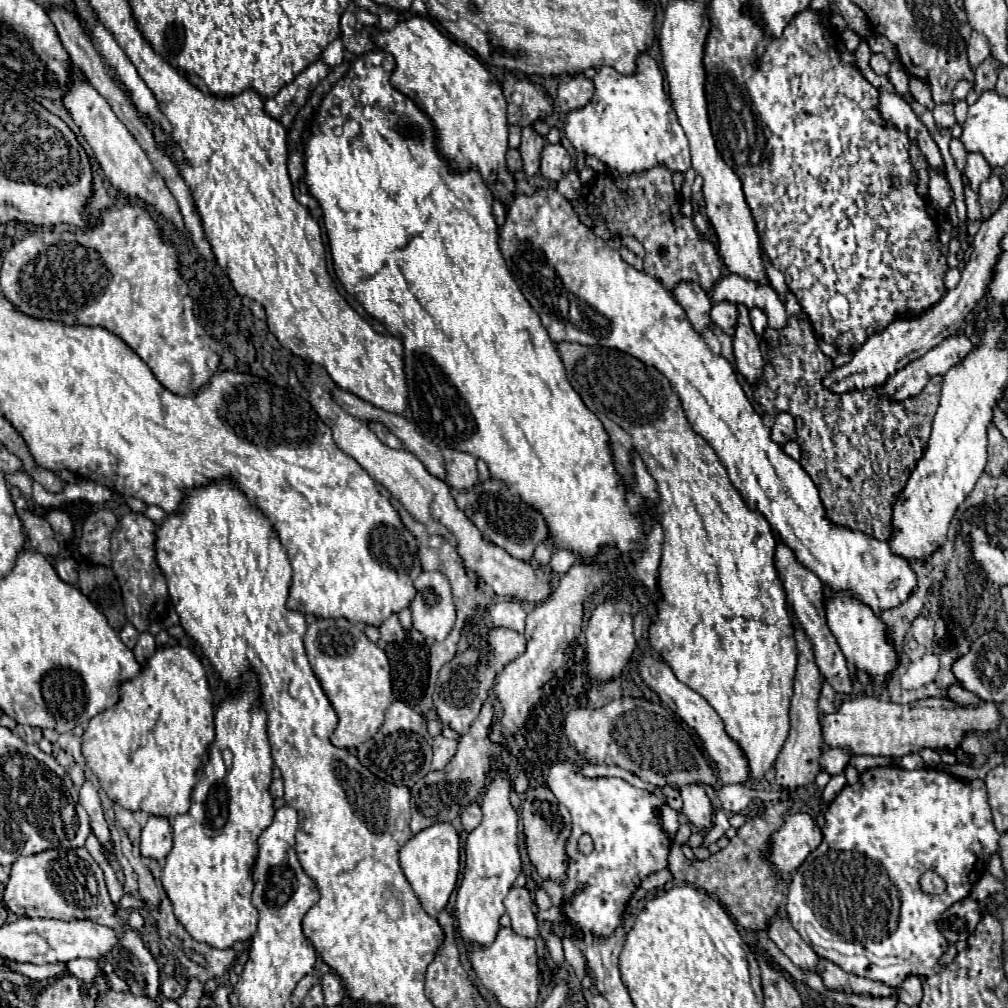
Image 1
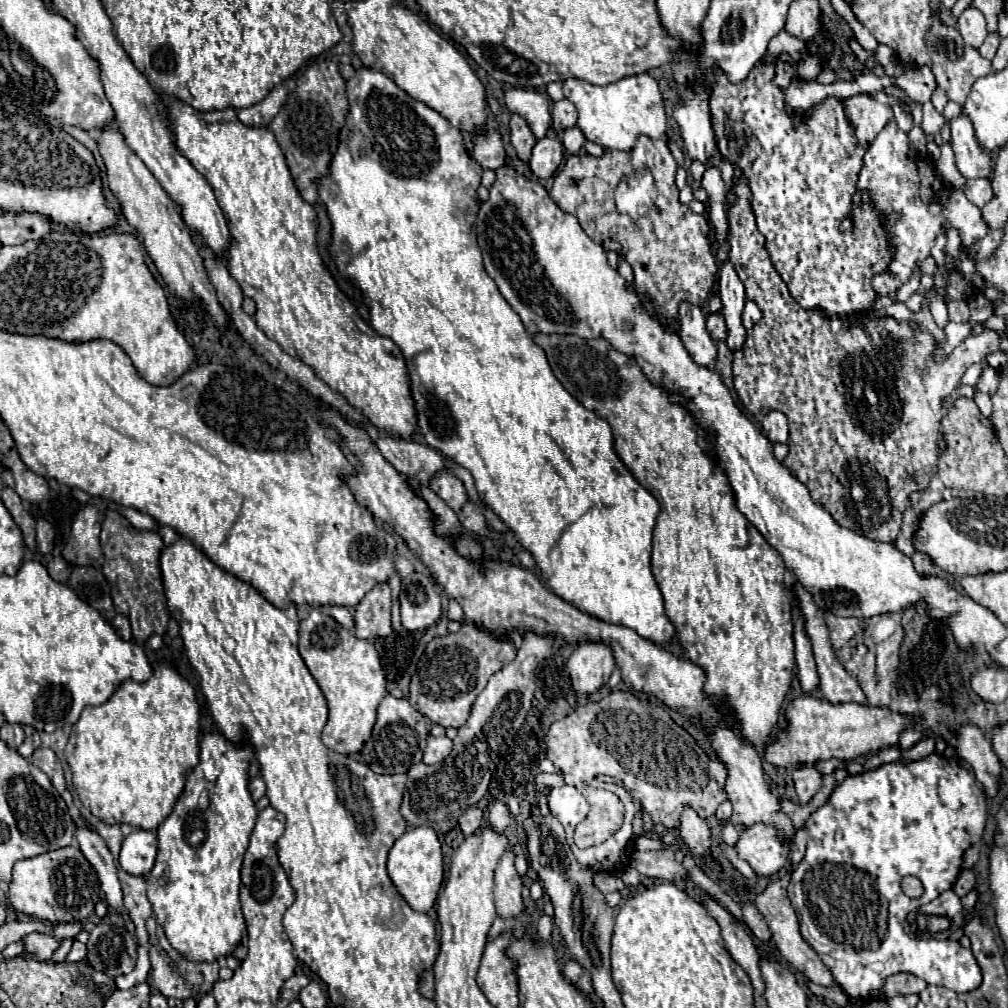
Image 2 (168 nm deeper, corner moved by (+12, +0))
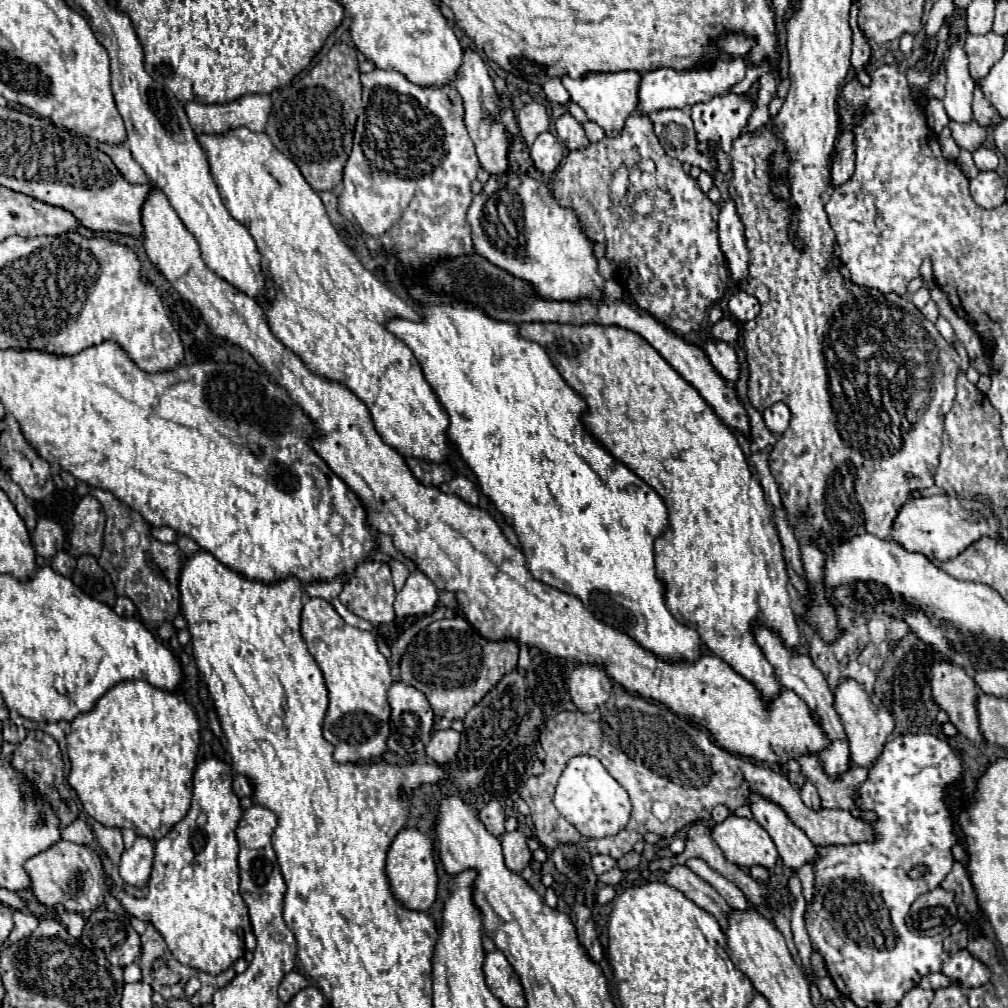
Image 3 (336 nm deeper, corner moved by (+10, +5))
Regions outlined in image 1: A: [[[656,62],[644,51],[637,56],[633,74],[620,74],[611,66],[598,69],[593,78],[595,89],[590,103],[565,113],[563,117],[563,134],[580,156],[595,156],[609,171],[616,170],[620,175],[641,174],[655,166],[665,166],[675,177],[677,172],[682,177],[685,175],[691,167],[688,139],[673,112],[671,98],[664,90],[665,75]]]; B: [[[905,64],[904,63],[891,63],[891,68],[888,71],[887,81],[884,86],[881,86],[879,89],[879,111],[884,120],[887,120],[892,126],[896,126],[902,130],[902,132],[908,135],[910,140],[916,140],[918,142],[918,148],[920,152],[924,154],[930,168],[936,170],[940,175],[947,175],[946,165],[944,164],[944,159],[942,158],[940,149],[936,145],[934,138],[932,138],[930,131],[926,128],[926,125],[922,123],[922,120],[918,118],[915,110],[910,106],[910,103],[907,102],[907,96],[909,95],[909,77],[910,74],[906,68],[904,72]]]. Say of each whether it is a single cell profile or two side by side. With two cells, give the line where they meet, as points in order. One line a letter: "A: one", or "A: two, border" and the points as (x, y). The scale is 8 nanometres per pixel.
A: one
B: two, border (887, 77), (893, 85), (894, 91), (905, 98)

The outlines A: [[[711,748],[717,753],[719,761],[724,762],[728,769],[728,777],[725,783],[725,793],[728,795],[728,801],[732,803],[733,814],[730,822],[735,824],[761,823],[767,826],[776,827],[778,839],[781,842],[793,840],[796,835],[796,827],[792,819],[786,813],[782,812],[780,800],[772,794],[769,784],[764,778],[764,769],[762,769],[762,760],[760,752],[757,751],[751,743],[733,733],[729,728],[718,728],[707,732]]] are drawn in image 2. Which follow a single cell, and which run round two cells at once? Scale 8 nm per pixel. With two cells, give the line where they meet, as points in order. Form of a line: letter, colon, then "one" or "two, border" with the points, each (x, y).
A: one

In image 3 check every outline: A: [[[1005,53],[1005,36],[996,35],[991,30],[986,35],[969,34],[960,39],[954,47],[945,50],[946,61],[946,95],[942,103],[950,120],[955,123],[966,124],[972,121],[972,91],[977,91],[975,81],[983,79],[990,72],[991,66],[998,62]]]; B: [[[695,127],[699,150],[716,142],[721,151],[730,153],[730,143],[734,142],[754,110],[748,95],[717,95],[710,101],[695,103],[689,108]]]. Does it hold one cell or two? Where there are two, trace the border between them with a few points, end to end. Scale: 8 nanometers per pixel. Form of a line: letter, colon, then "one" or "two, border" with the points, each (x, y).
A: two, border (965, 38), (962, 43), (962, 49), (965, 52), (969, 76), (974, 81)
B: one

